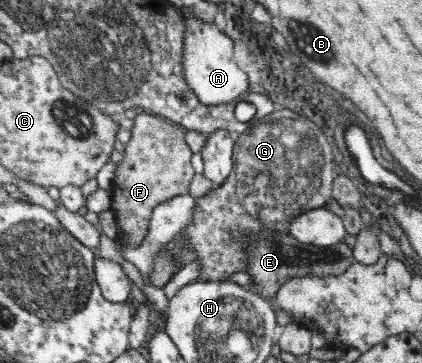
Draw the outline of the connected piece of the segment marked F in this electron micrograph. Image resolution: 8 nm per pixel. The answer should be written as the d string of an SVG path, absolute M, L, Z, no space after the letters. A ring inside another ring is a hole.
M139 111L133 120L131 138L123 144L123 160L116 164L115 177L110 188L111 209L120 224L120 236L128 236L130 247L138 248L148 234L152 211L162 201L189 192L189 184L195 175L190 163L193 152L184 140L184 129L174 126L156 112Z

